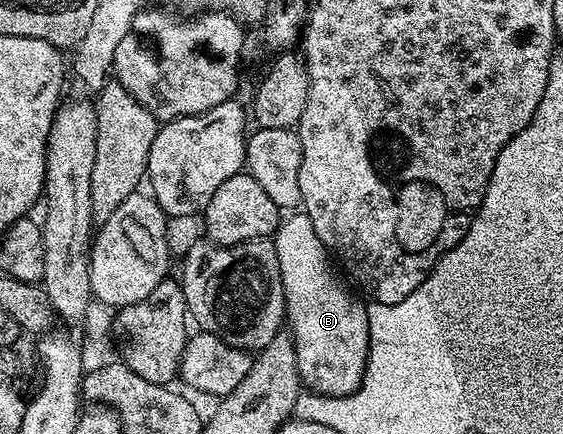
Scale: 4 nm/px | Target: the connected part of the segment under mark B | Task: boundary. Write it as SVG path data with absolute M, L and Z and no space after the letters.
M307 214L285 215L274 233L274 243L284 287L286 324L291 331L292 341L296 343L298 370L303 387L322 396L352 395L363 383L364 371L368 367L372 338L368 329L367 307L352 297L351 290L342 281L336 280L336 272L332 269L333 257L324 247L322 238L318 238L314 222L310 222Z

